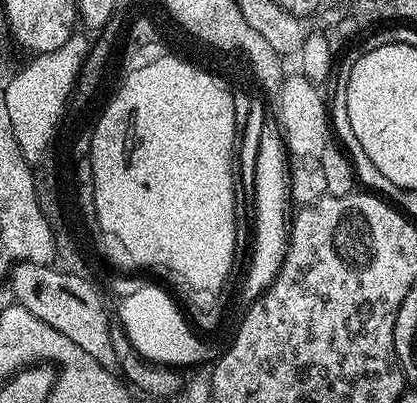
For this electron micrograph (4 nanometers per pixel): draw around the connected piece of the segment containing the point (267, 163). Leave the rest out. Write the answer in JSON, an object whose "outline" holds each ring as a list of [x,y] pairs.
{"outline":[[[266,122],[263,126],[262,136],[259,137],[258,157],[257,157],[257,163],[255,165],[255,206],[256,206],[256,212],[255,212],[256,228],[255,228],[255,236],[253,238],[253,251],[252,251],[252,257],[249,259],[249,265],[246,272],[248,274],[246,276],[246,282],[244,284],[245,289],[242,292],[243,296],[247,299],[246,301],[248,302],[255,301],[257,298],[261,296],[261,294],[267,291],[269,284],[273,282],[277,274],[279,274],[280,272],[281,264],[283,264],[284,262],[285,252],[288,248],[288,236],[290,233],[290,212],[288,214],[287,208],[288,206],[290,207],[290,164],[288,161],[288,151],[285,146],[285,141],[283,139],[283,133],[281,132],[279,125],[274,122],[273,124],[272,122]]]}

